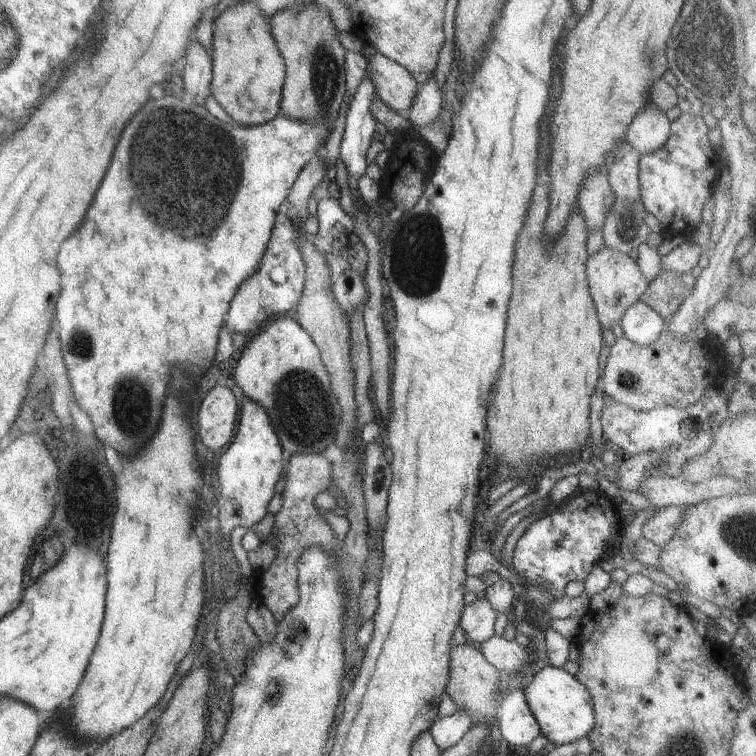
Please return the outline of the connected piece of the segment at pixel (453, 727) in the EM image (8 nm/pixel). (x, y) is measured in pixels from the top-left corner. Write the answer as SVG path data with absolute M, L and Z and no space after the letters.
M457 708L447 716L439 716L428 728L440 752L453 746L470 727L470 716L467 711Z

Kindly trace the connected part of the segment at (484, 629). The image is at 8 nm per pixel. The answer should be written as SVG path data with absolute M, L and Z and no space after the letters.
M484 595L467 604L459 620L459 626L467 637L467 641L479 646L481 641L493 636L493 622L498 613Z

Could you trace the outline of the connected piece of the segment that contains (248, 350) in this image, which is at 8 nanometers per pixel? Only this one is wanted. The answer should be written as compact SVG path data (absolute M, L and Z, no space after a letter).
M292 314L271 318L263 330L245 343L241 356L237 360L237 366L235 366L235 382L241 388L245 398L254 400L265 409L279 439L284 458L295 453L306 455L321 453L334 442L340 421L340 408L331 390L330 380L325 365L320 359L318 348Z

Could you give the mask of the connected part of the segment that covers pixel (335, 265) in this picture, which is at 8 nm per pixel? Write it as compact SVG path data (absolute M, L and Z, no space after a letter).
M321 199L316 204L316 218L318 229L313 235L315 248L324 254L328 266L328 289L332 292L333 299L339 303L340 309L347 315L359 303L364 304L365 288L361 277L365 273L367 254L359 237L353 232L354 220L349 217L335 199Z

